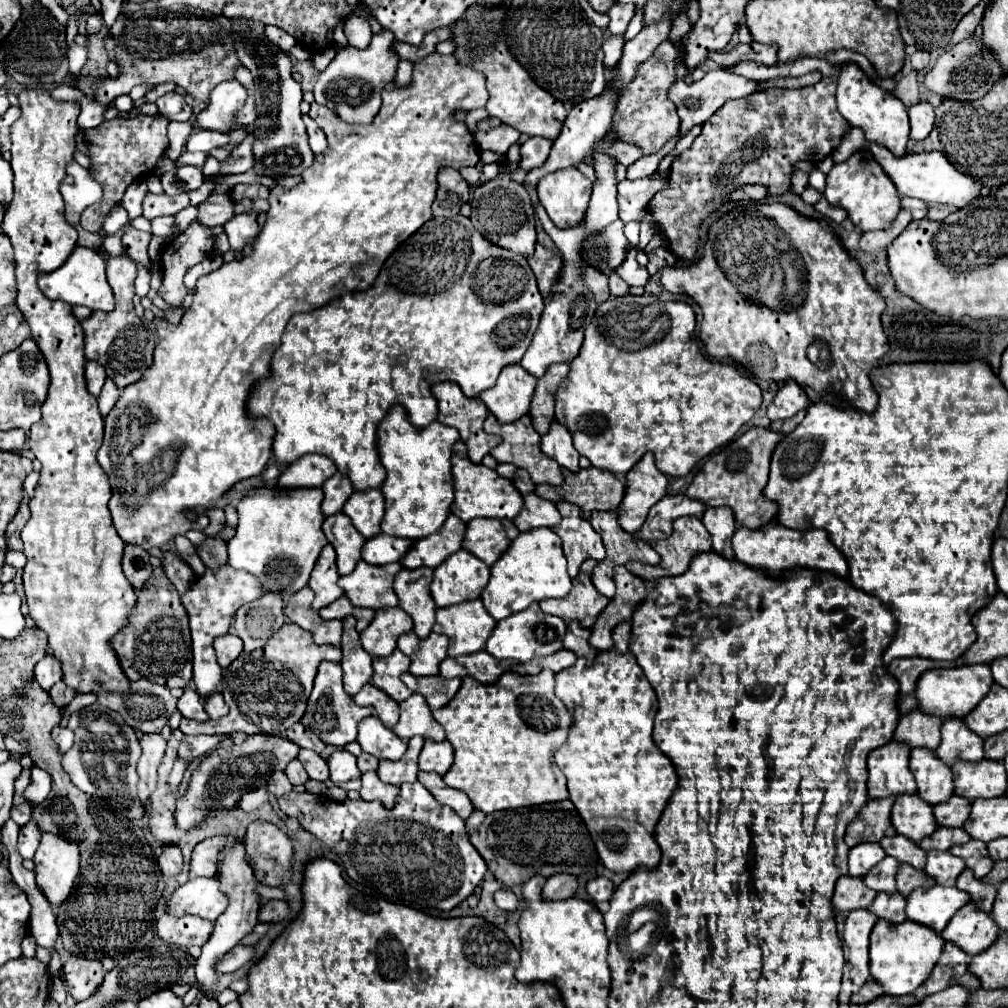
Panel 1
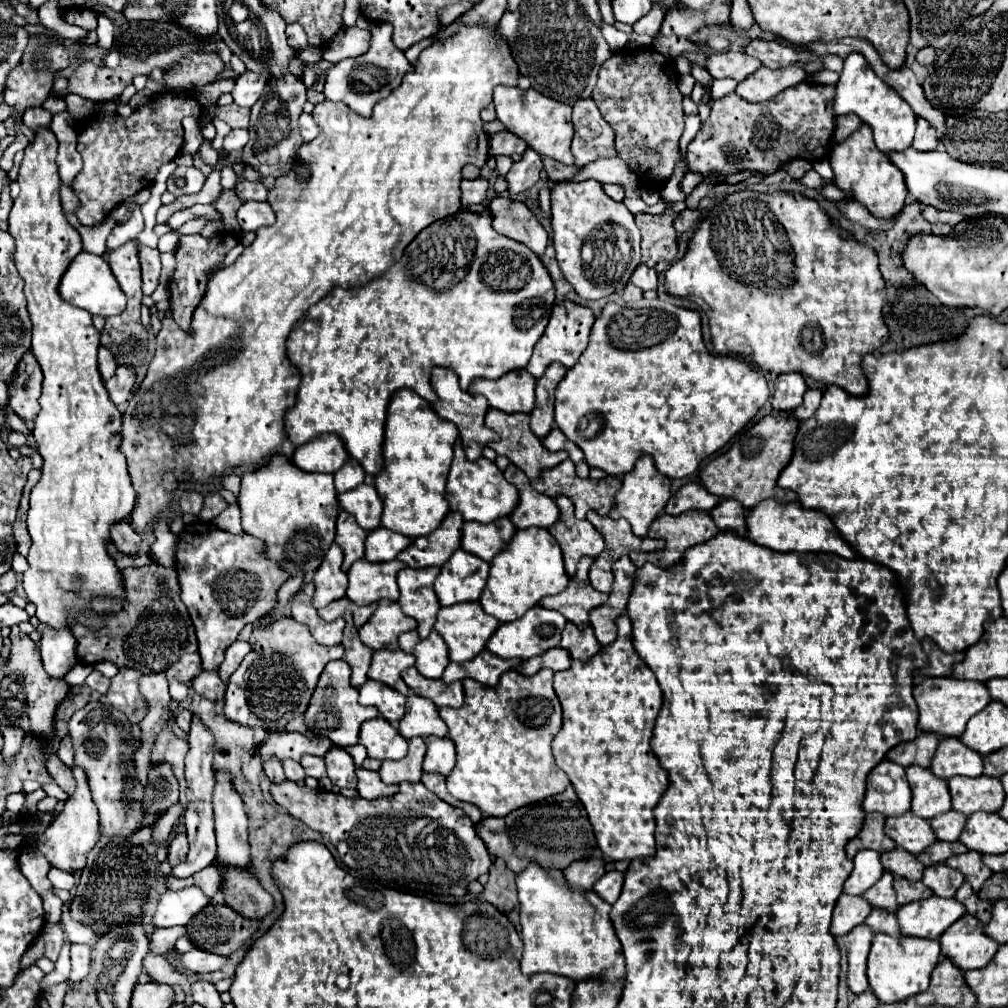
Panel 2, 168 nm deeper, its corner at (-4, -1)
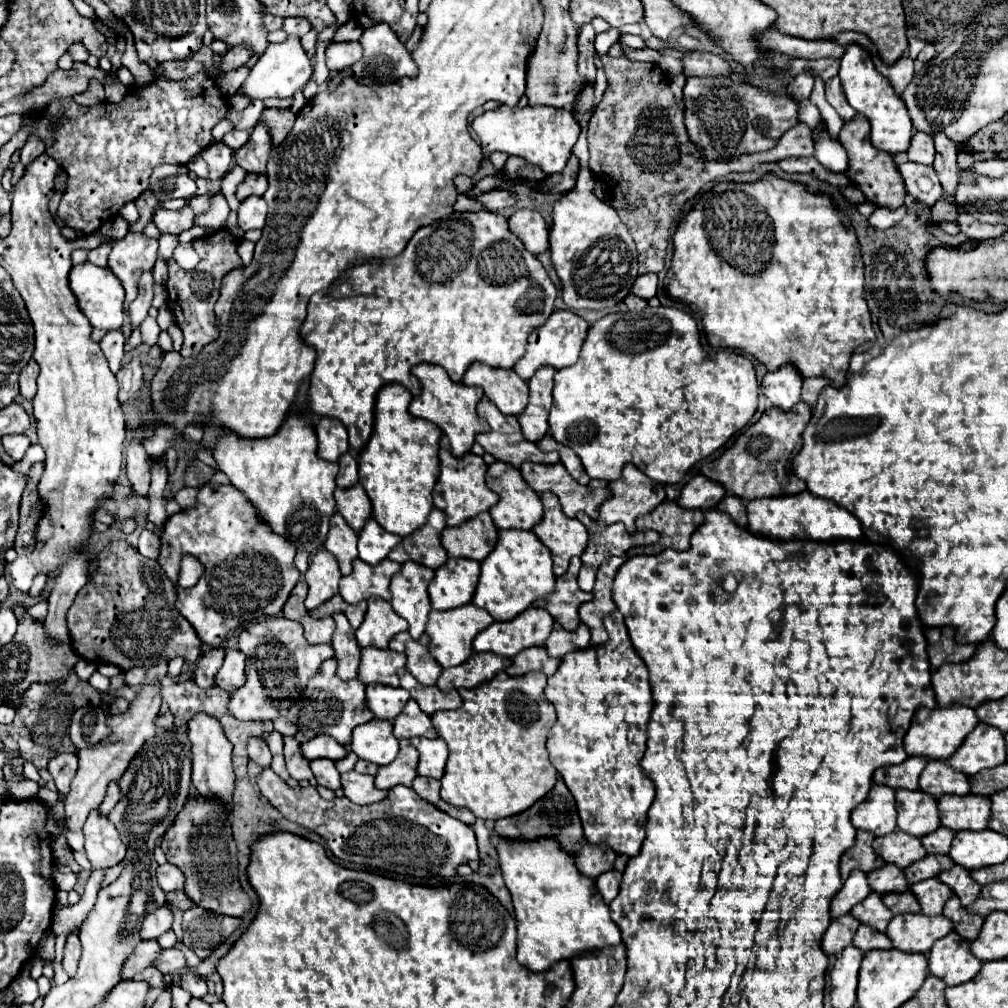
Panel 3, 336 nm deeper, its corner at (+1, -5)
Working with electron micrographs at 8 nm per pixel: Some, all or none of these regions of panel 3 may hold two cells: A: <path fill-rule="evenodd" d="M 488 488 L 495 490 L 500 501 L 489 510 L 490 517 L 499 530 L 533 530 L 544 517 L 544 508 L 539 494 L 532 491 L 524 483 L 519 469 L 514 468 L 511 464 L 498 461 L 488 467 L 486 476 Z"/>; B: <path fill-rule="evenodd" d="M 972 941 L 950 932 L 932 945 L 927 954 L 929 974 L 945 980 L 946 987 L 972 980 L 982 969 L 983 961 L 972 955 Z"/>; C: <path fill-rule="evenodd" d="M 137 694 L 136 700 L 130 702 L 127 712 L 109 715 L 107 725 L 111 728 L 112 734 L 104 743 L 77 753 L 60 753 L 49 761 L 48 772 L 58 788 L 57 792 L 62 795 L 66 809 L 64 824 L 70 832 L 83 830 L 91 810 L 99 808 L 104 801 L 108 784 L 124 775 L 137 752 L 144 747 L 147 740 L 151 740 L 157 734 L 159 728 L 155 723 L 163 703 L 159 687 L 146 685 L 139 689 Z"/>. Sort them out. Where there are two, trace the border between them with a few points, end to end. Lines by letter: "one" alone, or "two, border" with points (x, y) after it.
A: one
B: one
C: two, border (77, 752), (77, 768), (69, 783), (68, 791), (62, 796)

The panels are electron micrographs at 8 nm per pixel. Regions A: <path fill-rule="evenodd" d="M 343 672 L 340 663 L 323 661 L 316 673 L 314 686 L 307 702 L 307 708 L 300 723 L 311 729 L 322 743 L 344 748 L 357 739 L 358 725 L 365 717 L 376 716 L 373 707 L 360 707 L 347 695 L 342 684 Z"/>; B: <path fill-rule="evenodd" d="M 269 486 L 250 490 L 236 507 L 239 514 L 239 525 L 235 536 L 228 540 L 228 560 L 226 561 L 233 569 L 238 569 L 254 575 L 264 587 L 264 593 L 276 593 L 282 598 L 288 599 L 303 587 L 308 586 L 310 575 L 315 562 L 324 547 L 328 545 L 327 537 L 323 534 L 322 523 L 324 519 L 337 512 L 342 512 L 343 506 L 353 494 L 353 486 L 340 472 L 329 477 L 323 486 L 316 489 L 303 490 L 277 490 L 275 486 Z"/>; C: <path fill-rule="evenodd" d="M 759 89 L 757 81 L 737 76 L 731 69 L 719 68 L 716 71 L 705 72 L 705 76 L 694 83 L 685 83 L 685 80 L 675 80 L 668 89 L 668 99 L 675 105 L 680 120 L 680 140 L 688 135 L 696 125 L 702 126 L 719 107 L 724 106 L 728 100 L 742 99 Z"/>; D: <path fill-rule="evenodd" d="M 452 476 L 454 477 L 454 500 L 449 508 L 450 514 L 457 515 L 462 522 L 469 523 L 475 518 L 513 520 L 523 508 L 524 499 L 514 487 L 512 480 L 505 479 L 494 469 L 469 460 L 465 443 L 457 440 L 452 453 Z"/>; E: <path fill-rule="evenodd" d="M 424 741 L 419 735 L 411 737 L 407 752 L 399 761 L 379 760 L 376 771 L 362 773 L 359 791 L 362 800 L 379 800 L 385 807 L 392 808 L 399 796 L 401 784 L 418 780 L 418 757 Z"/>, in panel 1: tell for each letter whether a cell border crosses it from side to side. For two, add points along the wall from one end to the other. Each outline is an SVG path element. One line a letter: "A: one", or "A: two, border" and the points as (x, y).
A: one
B: two, border (320, 488), (322, 498), (319, 505), (325, 517)
C: one
D: one
E: two, border (376, 771), (377, 776), (382, 781), (399, 786)

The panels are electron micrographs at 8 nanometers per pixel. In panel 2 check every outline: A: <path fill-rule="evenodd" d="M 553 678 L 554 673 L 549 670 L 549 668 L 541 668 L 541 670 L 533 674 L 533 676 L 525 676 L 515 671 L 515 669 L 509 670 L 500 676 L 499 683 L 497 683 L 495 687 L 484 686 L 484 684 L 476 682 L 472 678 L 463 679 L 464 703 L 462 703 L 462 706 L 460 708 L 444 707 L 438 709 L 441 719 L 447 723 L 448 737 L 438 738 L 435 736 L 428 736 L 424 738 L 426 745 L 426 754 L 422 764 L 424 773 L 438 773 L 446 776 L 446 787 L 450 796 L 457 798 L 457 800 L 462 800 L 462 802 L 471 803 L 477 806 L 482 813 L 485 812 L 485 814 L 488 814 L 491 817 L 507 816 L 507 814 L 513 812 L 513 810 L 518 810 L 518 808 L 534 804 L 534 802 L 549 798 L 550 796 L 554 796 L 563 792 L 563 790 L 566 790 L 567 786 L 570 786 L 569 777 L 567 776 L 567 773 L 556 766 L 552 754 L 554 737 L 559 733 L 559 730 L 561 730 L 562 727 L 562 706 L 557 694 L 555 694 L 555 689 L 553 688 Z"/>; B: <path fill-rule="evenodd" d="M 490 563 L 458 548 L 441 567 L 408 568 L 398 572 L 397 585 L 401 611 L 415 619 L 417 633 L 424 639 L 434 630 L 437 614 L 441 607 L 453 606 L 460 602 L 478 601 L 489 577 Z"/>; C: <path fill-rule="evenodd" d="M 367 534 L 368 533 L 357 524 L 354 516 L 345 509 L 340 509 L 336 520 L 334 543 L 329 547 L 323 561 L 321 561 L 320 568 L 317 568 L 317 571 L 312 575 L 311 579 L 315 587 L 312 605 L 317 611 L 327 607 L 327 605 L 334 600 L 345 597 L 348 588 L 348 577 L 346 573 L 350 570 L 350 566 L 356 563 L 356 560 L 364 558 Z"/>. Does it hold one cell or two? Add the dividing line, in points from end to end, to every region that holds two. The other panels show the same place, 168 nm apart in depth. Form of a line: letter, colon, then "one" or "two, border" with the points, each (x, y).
A: two, border (447, 737), (455, 746), (455, 763), (446, 777)
B: two, border (440, 567), (433, 582), (433, 589), (441, 606)
C: two, border (334, 543), (342, 551), (341, 569), (345, 573)

